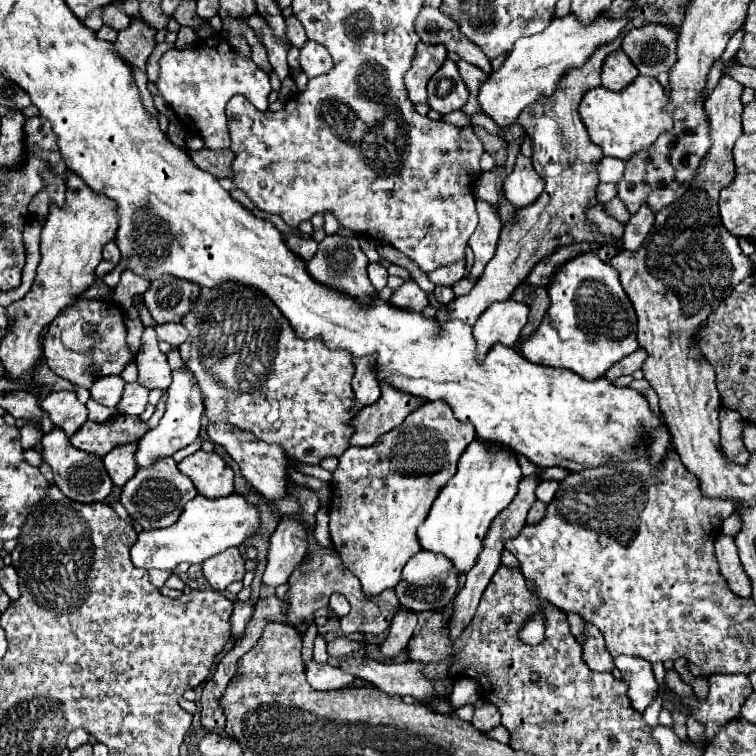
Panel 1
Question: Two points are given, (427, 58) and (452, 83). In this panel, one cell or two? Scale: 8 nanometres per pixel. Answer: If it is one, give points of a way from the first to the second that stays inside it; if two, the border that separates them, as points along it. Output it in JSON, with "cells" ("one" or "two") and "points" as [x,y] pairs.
{"cells":"two","points":[[427,103],[428,82],[430,81],[430,78],[438,70],[440,70],[442,64],[447,59]]}

